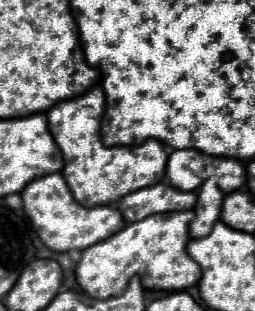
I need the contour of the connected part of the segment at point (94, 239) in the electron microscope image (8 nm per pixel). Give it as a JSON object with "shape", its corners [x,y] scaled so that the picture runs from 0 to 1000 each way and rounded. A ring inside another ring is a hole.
{"shape":[[[200,556],[200,563],[169,563],[153,576],[129,576],[82,614],[82,633],[98,653],[98,685],[122,704],[122,723],[137,730],[145,756],[200,807],[239,807],[239,814],[278,807],[278,801],[325,807],[490,730],[490,704],[459,666],[388,659],[388,666],[341,672],[341,666],[310,659],[286,640],[239,556]]]}

